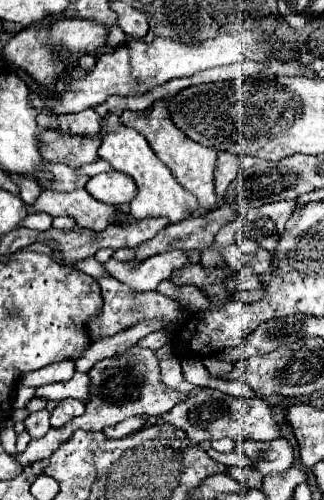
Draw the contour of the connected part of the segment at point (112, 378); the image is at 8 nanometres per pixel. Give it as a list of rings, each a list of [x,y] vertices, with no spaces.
[[[166,343],[158,351],[150,351],[150,349],[142,349],[142,347],[134,345],[120,357],[112,357],[112,359],[104,359],[104,361],[96,363],[94,369],[88,373],[90,375],[90,395],[92,397],[86,403],[86,413],[78,419],[72,419],[72,423],[66,425],[64,429],[50,429],[44,437],[32,439],[24,453],[16,453],[16,459],[24,467],[28,467],[36,461],[42,461],[42,459],[50,457],[56,451],[56,447],[70,441],[70,437],[78,429],[102,431],[106,425],[116,425],[122,419],[128,419],[128,417],[134,417],[134,415],[154,417],[154,415],[162,415],[162,413],[170,411],[176,403],[184,401],[184,395],[180,391],[164,389],[164,385],[160,381],[160,367],[158,365],[160,365],[162,359],[170,359],[174,354],[172,343]]]

